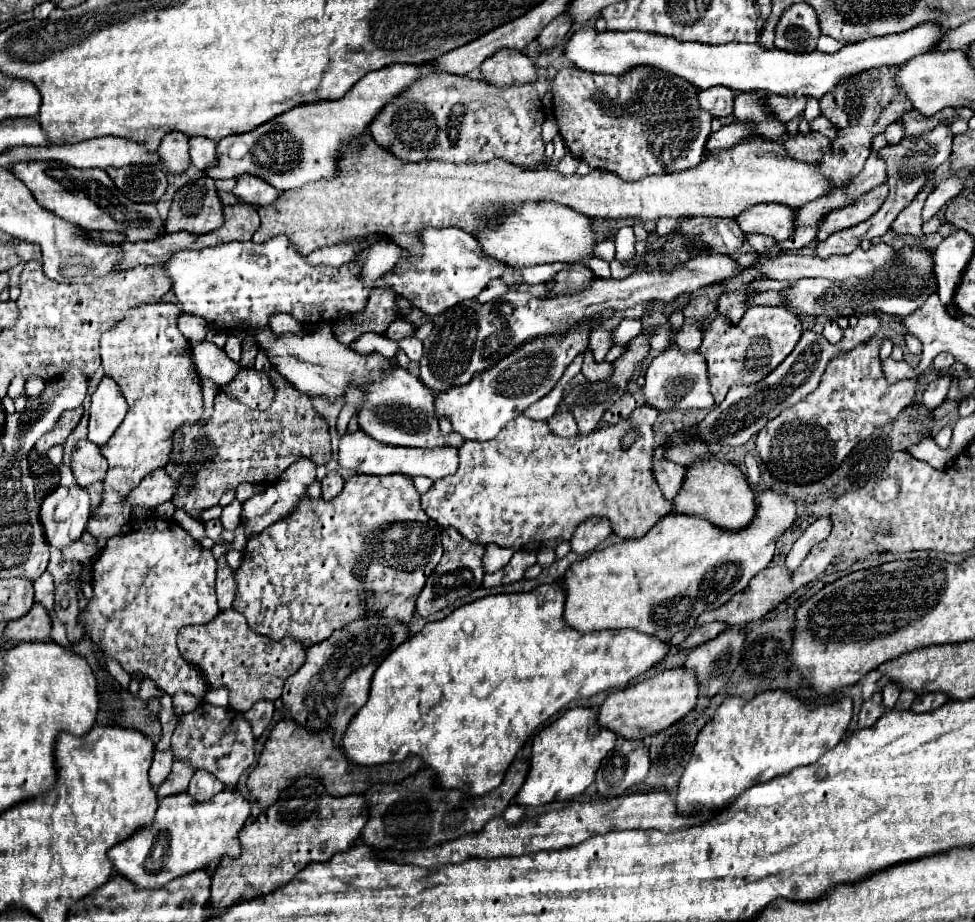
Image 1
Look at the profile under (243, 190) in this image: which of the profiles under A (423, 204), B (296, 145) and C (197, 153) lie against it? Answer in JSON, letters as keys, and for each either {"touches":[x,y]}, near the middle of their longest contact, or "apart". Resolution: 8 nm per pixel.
{"A":{"touches":[268,204]},"B":{"touches":[260,179]},"C":"apart"}

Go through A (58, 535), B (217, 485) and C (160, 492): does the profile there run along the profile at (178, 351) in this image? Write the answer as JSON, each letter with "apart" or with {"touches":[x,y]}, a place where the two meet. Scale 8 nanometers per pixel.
{"A":{"touches":[87,522]},"B":{"touches":[173,439]},"C":{"touches":[139,483]}}

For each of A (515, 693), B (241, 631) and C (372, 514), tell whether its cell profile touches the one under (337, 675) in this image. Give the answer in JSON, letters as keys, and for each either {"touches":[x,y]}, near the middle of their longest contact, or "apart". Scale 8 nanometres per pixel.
{"A":{"touches":[369,686]},"B":{"touches":[294,672]},"C":{"touches":[357,619]}}

